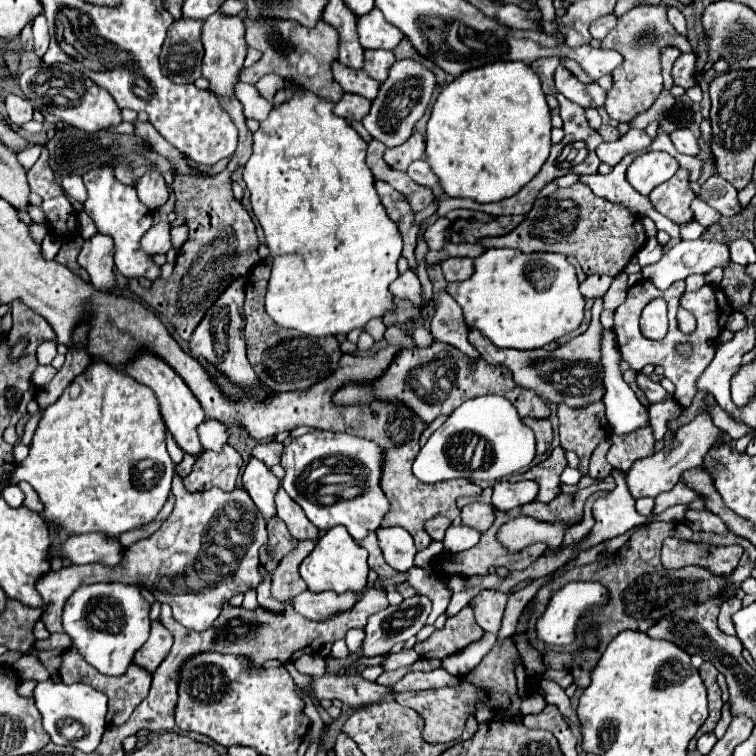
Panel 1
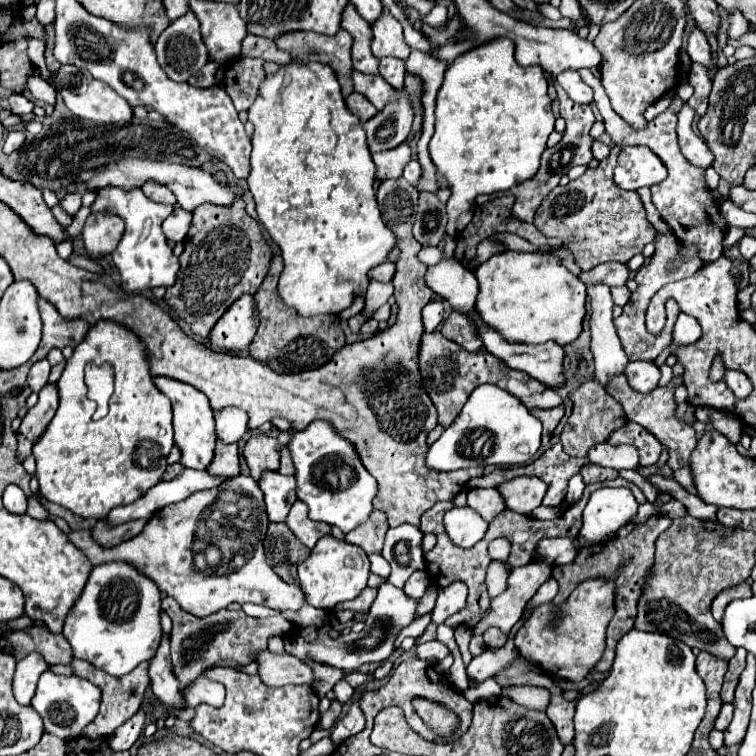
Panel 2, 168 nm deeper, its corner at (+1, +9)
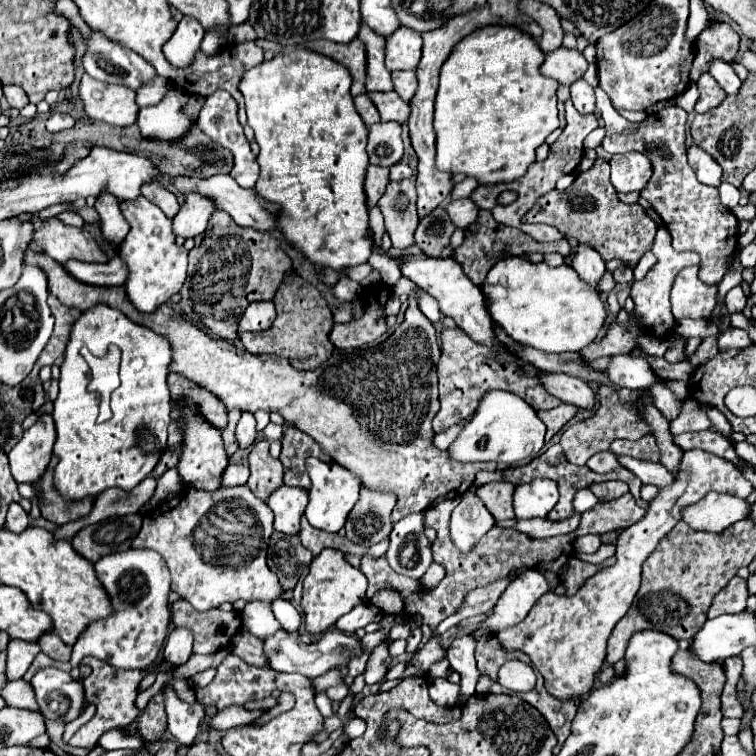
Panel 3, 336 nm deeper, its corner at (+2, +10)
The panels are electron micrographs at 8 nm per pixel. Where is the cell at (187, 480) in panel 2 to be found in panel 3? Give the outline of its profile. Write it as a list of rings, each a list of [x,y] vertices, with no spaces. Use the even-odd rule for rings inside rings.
[[[227,466],[225,470],[225,486],[243,486],[247,484],[249,468],[247,466]]]

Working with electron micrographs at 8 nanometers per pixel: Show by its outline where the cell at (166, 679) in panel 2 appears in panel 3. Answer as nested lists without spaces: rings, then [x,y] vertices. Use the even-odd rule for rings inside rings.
[[[165,688],[165,710],[169,718],[169,734],[177,746],[191,746],[197,738],[199,722],[205,716],[203,706],[181,702],[173,690]]]

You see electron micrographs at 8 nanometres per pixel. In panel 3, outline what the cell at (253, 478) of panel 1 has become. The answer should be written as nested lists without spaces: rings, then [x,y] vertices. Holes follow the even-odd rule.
[[[281,486],[275,490],[273,498],[269,498],[269,508],[275,514],[275,530],[283,534],[299,534],[299,520],[307,508],[307,492],[291,486]]]

